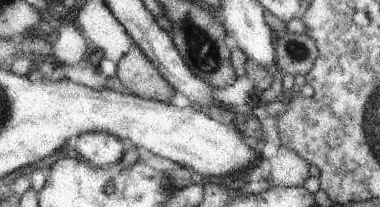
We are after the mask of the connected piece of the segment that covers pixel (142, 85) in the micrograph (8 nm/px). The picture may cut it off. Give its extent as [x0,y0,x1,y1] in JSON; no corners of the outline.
[116,44,176,103]

